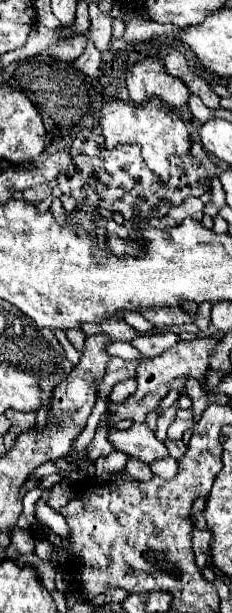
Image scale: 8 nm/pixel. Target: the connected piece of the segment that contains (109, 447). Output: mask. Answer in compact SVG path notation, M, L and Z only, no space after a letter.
M104 414L100 418L100 424L98 424L98 430L96 430L96 436L94 436L92 444L88 446L90 462L94 462L98 456L108 456L110 452L116 452L114 444L108 442L108 434L110 434L110 426L108 426L108 416Z

